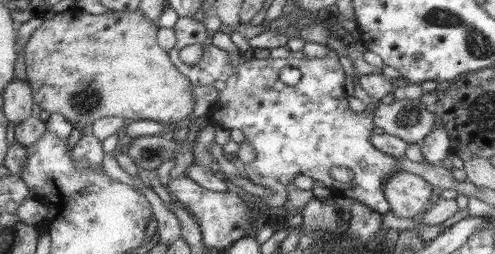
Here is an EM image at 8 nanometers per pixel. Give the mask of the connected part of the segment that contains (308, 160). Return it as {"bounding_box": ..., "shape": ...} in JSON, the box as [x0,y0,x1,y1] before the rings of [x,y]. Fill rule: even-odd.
{"bounding_box":[168,16,400,215],"shape":[[[188,16],[180,17],[173,26],[176,35],[176,45],[168,50],[170,60],[174,66],[190,80],[191,84],[197,86],[212,86],[218,92],[216,104],[206,113],[207,122],[210,125],[220,124],[222,128],[229,131],[232,128],[238,128],[244,133],[245,139],[256,151],[257,157],[250,163],[244,164],[244,176],[252,182],[266,186],[268,195],[262,197],[262,202],[267,203],[269,207],[284,207],[288,197],[287,185],[292,184],[294,179],[300,175],[309,176],[314,181],[320,181],[324,187],[337,197],[347,197],[358,200],[371,210],[382,215],[391,211],[389,203],[384,197],[384,182],[394,174],[400,172],[400,163],[395,156],[380,152],[372,146],[370,137],[373,126],[373,111],[367,109],[364,113],[356,113],[348,105],[348,93],[346,93],[344,80],[346,73],[340,65],[338,54],[331,50],[329,55],[322,58],[310,59],[308,57],[293,58],[289,56],[283,58],[256,58],[250,57],[244,60],[242,57],[237,66],[230,63],[228,52],[215,45],[203,47],[203,55],[196,65],[185,64],[180,59],[180,49],[190,44],[201,44],[207,38],[208,31],[204,23],[192,19]],[[284,66],[294,66],[301,72],[300,82],[294,86],[288,86],[280,80],[280,70]],[[334,166],[346,166],[355,174],[355,179],[350,185],[338,183],[330,177],[330,168]]]}

